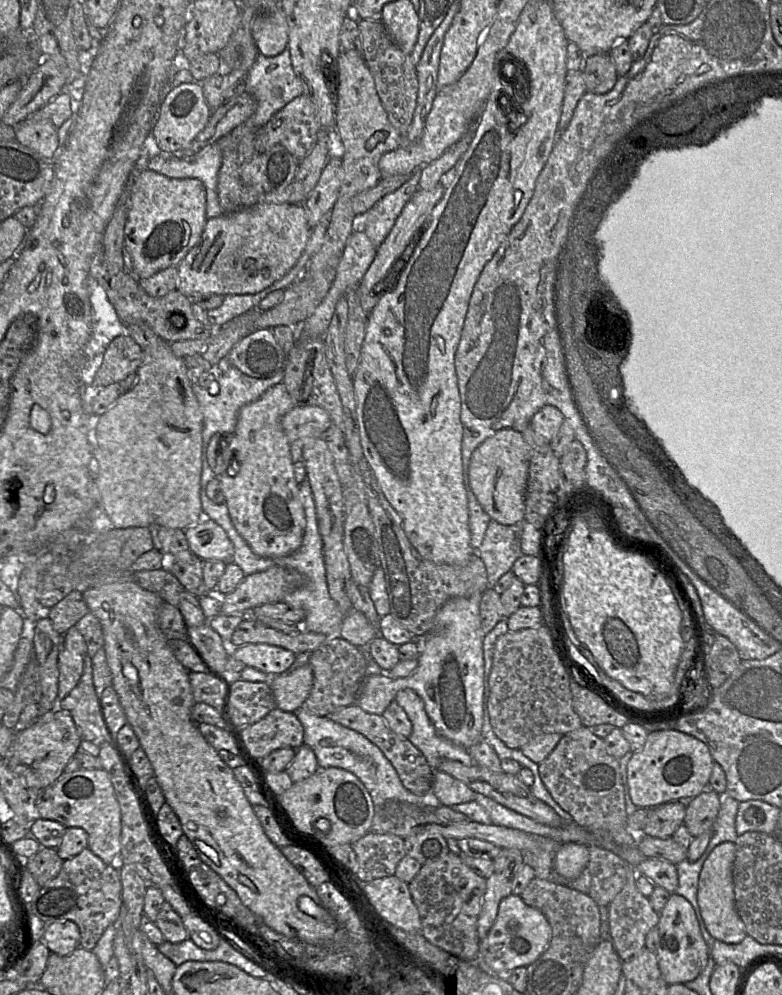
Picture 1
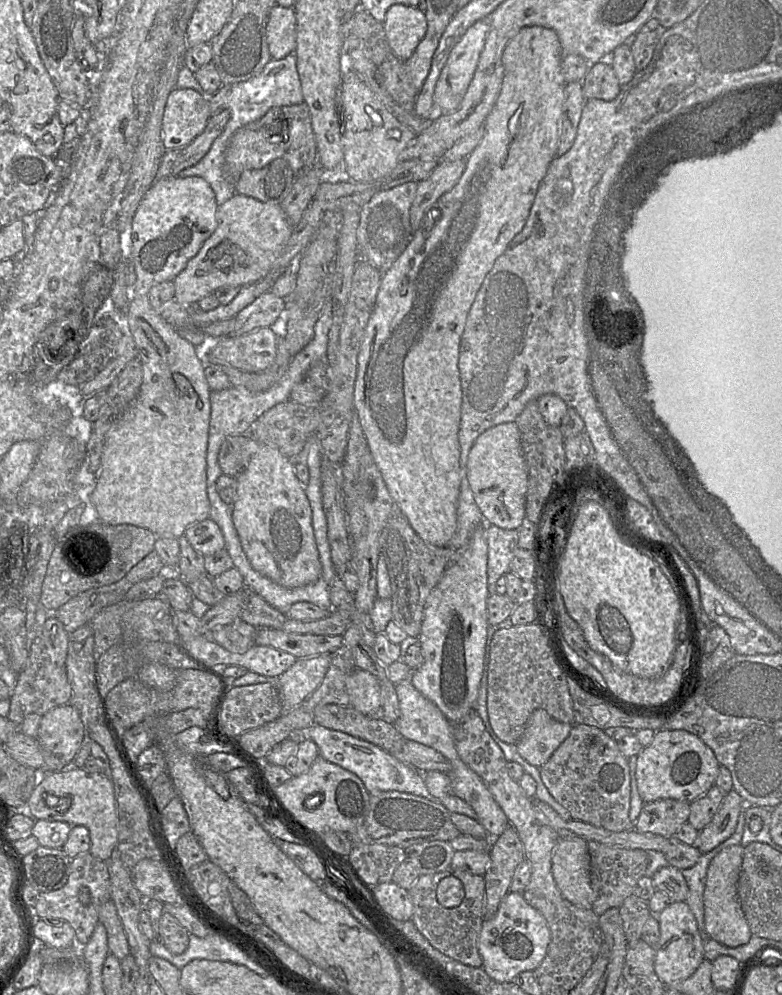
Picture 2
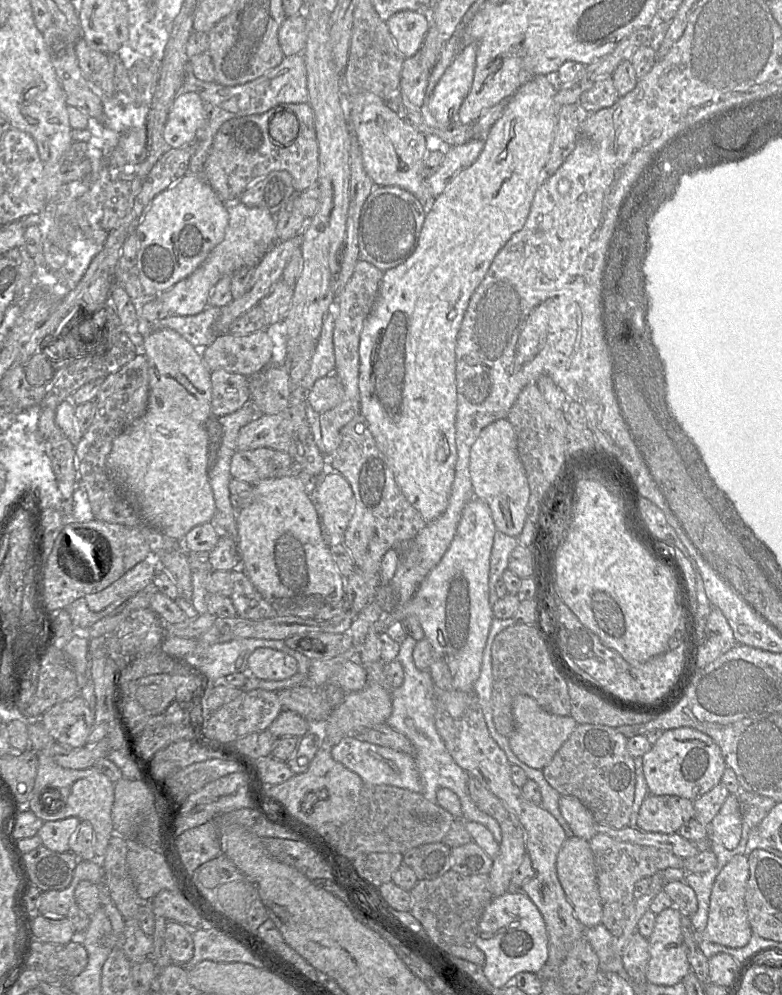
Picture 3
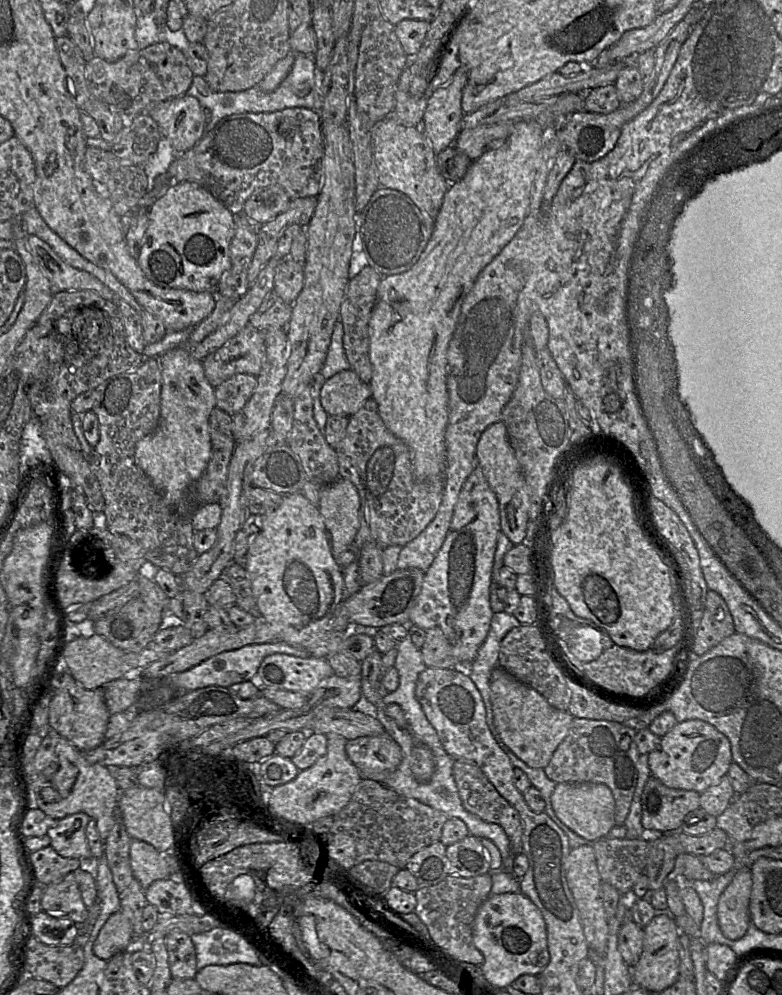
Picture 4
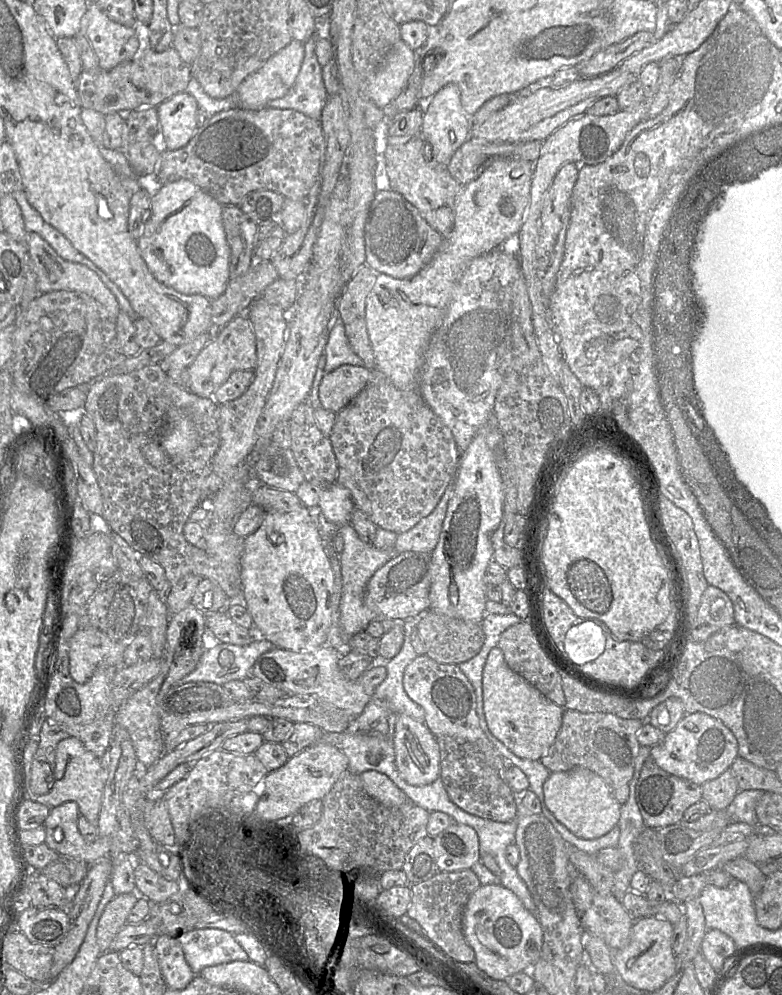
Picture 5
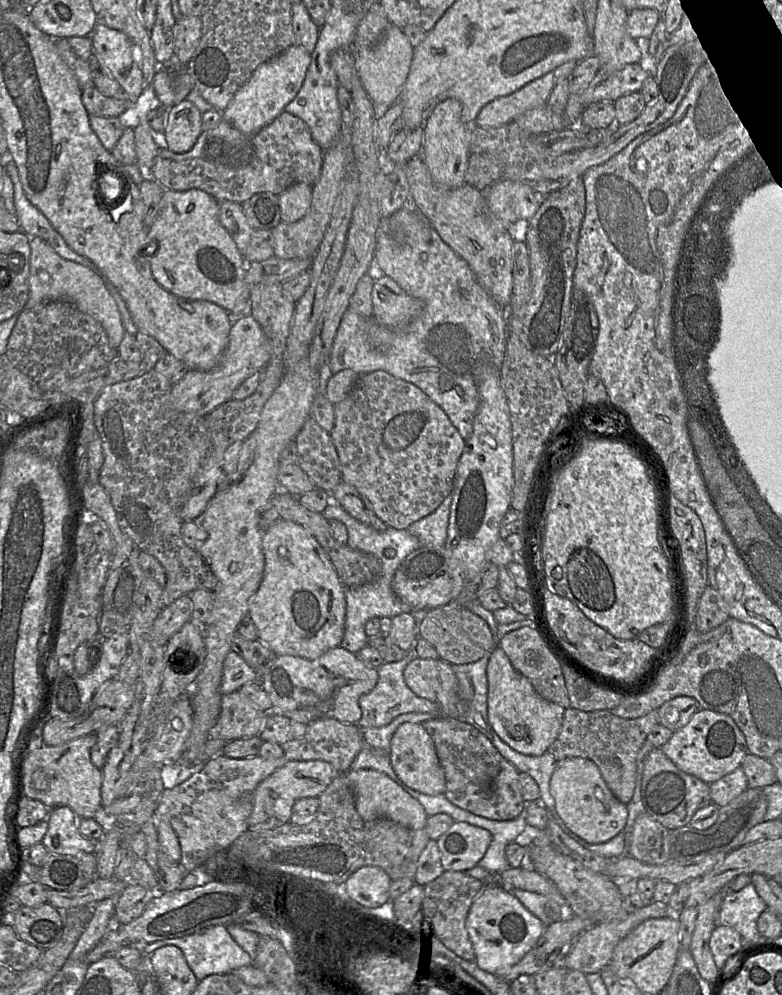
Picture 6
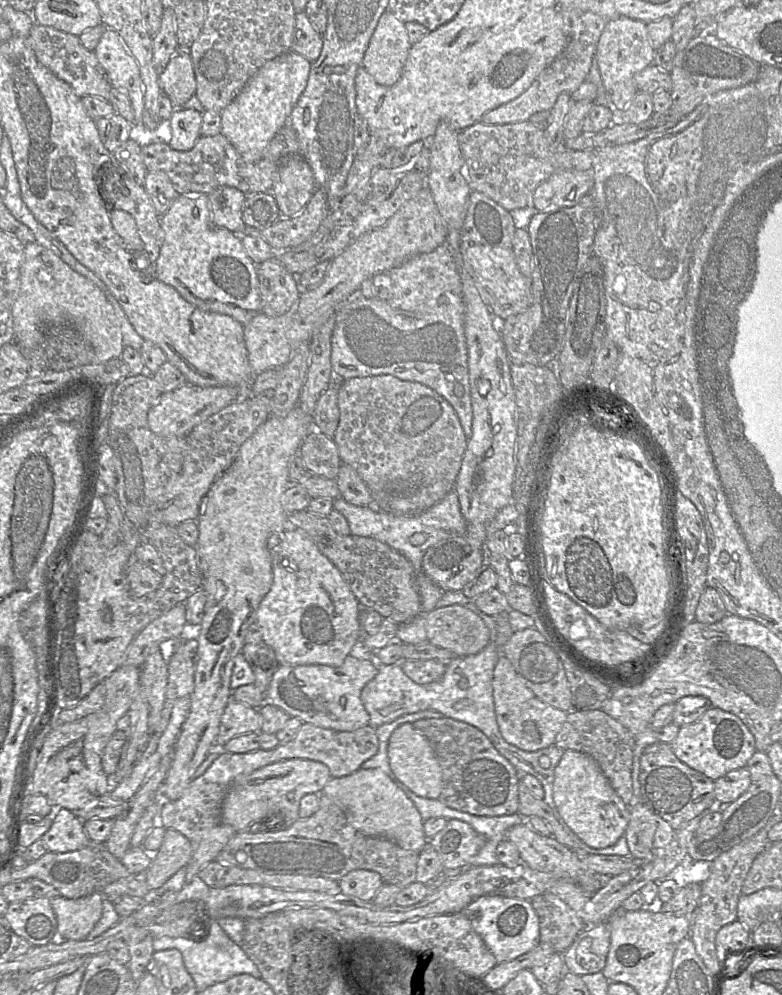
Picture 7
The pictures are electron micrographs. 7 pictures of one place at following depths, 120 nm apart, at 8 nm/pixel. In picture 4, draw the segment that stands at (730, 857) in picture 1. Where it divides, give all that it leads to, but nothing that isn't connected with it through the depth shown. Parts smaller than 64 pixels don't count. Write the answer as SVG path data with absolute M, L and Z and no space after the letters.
M750 867L737 871L730 884L720 895L717 917L722 934L730 940L741 939L750 923L750 897L752 891Z

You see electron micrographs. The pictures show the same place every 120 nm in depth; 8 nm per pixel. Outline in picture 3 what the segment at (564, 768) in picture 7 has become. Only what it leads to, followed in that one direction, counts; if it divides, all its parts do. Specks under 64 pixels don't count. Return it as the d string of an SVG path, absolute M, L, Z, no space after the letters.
M561 795L559 809L574 836L590 841L597 833L597 822L590 810L578 798L570 795Z

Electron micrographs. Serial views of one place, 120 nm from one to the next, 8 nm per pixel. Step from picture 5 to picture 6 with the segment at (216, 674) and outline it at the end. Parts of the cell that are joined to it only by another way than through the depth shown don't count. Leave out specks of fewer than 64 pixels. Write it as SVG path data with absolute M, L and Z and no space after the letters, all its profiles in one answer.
M233 650L227 654L222 671L222 695L238 691L244 684L258 680L256 672Z

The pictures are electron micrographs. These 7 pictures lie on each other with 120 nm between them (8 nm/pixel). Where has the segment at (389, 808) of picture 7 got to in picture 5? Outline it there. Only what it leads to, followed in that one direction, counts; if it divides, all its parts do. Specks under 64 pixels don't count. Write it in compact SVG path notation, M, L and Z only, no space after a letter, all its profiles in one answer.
M370 770L360 775L365 791L386 806L399 806L410 801L407 795L385 774Z

